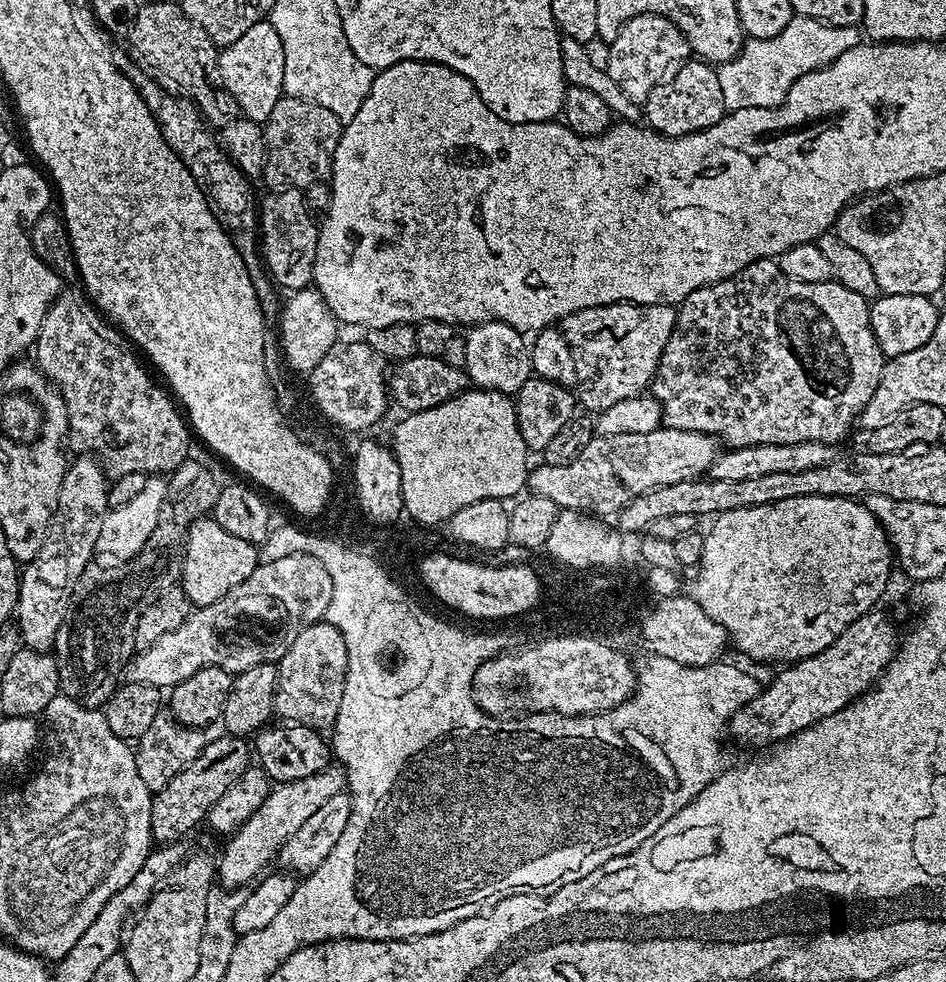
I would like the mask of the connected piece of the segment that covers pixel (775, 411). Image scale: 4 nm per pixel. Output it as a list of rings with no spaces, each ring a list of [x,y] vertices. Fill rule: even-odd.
[[[769,258],[766,260],[756,260],[750,266],[746,266],[738,274],[734,274],[725,280],[719,280],[717,284],[707,284],[704,288],[694,290],[694,294],[690,294],[684,299],[683,304],[679,305],[676,313],[676,325],[670,334],[670,342],[666,342],[666,350],[662,350],[662,358],[656,367],[656,373],[652,376],[650,385],[650,395],[656,399],[662,406],[662,414],[664,415],[663,423],[667,427],[674,430],[694,430],[695,432],[704,432],[707,436],[716,437],[717,441],[726,442],[725,445],[729,449],[738,449],[740,447],[754,447],[759,444],[790,444],[790,443],[806,443],[810,441],[820,441],[828,445],[839,445],[839,440],[851,430],[852,424],[854,425],[859,421],[860,412],[870,402],[870,398],[874,398],[874,392],[878,390],[878,382],[882,378],[882,370],[886,363],[884,352],[880,349],[878,338],[875,337],[874,330],[871,328],[871,314],[869,312],[869,301],[862,298],[862,294],[854,294],[854,290],[846,290],[846,286],[836,283],[835,280],[829,279],[822,282],[804,282],[795,281],[794,278],[787,277],[782,272],[777,261]]]

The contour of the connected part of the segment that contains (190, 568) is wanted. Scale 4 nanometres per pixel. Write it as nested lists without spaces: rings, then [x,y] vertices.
[[[195,520],[188,528],[188,536],[184,540],[184,561],[180,567],[178,581],[179,587],[184,587],[183,599],[196,608],[206,606],[210,602],[218,602],[222,594],[238,586],[238,582],[246,582],[246,578],[254,574],[258,563],[256,552],[257,545],[242,542],[242,538],[234,538],[234,534],[222,530],[216,520]]]

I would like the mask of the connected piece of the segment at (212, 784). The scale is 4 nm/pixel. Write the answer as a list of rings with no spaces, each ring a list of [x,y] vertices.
[[[219,734],[212,736],[208,745],[162,790],[158,790],[152,797],[152,808],[150,809],[150,830],[152,839],[157,845],[174,844],[183,841],[199,824],[203,825],[208,819],[208,812],[242,778],[242,774],[250,767],[250,744],[243,736],[231,734]]]

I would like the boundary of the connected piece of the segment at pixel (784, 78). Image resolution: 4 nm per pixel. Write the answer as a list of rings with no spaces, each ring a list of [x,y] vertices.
[[[794,15],[777,37],[745,43],[740,55],[718,68],[725,109],[737,112],[743,108],[775,108],[784,101],[790,86],[802,78],[802,74],[813,72],[815,68],[825,68],[853,48],[858,42],[856,31],[855,27],[843,28],[824,24],[809,16]]]

